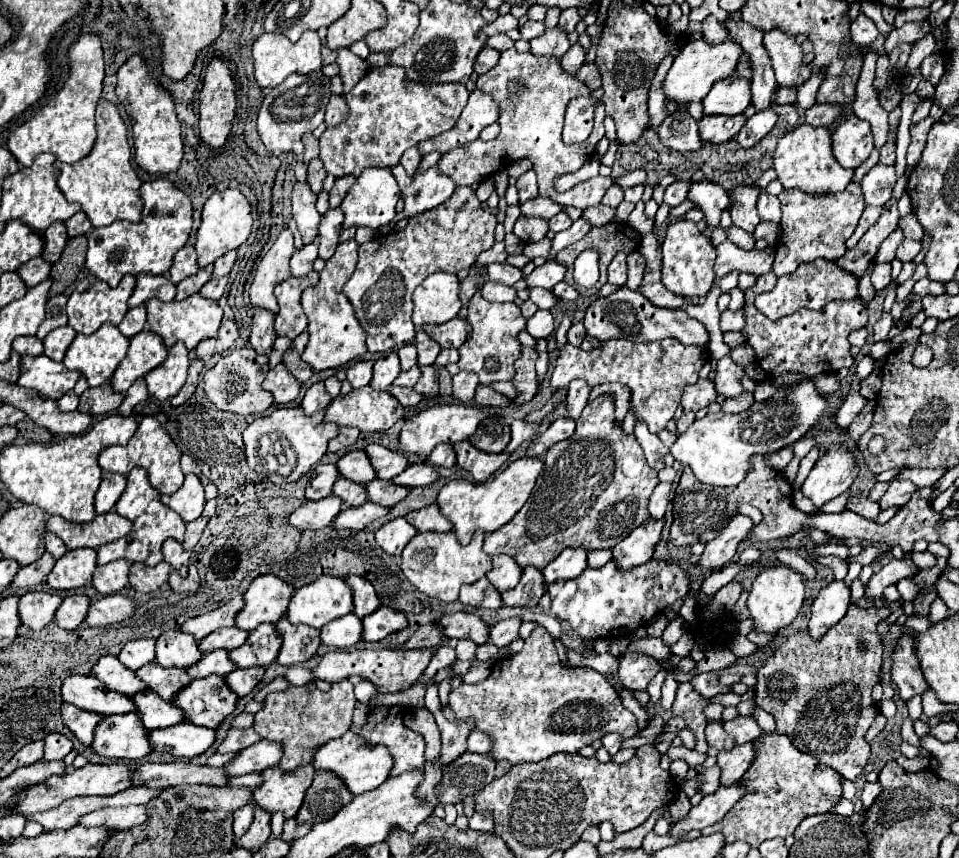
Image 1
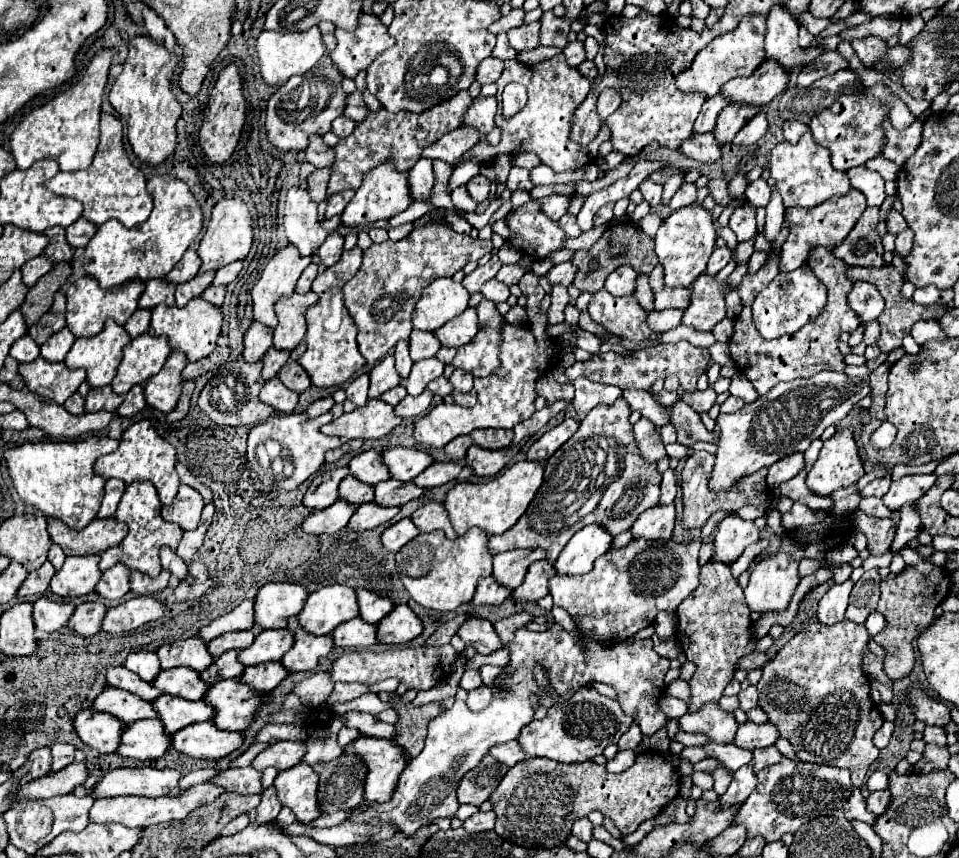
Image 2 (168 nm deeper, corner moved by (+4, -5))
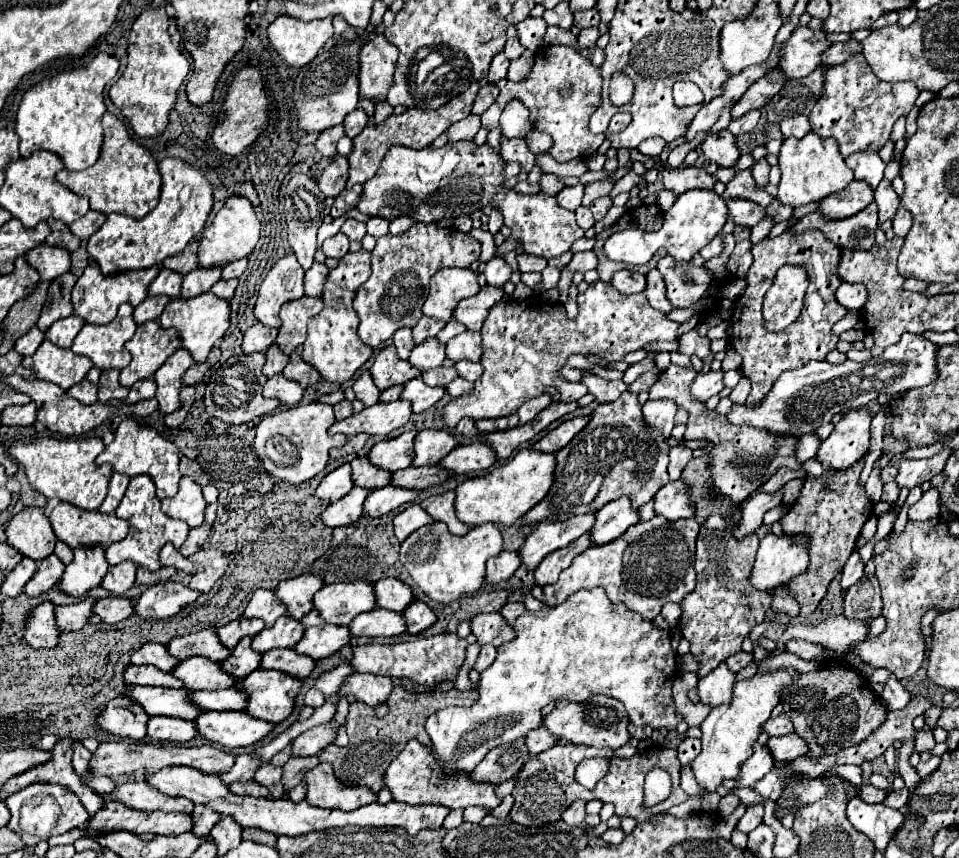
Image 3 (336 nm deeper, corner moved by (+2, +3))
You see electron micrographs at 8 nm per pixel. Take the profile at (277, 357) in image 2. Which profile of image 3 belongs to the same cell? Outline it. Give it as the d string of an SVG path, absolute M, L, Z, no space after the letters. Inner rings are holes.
M272 344L266 352L266 364L264 364L264 374L270 378L274 374L280 374L284 370L284 366L288 364L288 354L284 354L276 344Z

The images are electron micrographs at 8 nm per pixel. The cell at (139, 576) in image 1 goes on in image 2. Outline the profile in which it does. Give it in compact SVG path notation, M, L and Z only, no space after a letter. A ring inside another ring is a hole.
M134 570L130 574L130 590L136 592L138 596L152 596L168 586L168 578L170 578L170 572L166 572L166 570L162 570L156 578L150 578L150 576Z

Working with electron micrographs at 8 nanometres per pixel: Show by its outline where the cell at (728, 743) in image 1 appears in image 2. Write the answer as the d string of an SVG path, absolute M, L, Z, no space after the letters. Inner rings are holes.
M708 702L698 712L682 716L680 728L692 734L706 732L712 738L712 742L728 744L734 740L738 724L734 720L734 712L722 710L718 702Z

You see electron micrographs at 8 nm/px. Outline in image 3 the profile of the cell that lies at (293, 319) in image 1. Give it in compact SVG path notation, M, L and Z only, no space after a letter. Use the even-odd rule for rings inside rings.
M302 296L300 300L290 300L288 304L284 304L284 308L280 308L282 326L278 330L276 344L286 354L292 354L294 348L306 340L308 320L320 310L322 310L322 300L318 296L316 298Z

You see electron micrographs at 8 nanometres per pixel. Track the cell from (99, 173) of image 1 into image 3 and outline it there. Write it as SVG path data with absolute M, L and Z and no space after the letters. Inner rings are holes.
M106 112L102 118L104 128L104 144L100 158L94 166L80 170L80 172L68 172L60 170L56 174L56 180L62 182L66 188L70 188L78 196L86 196L90 200L90 208L102 214L120 212L132 218L144 218L152 208L156 208L160 198L160 174L158 166L154 164L152 156L146 148L136 144L124 126L120 118Z

